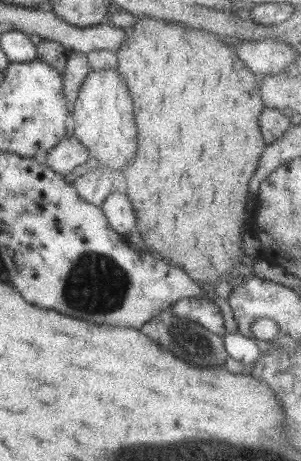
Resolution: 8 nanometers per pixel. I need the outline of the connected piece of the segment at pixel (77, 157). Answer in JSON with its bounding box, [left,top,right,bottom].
[45,136,90,176]

